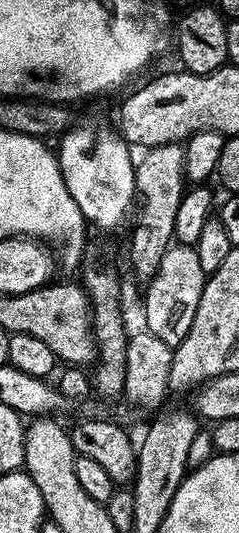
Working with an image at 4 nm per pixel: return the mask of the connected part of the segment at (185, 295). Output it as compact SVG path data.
M172 246L160 262L158 275L148 283L145 330L165 343L182 343L192 329L192 321L196 321L196 309L200 309L207 278L193 246Z

